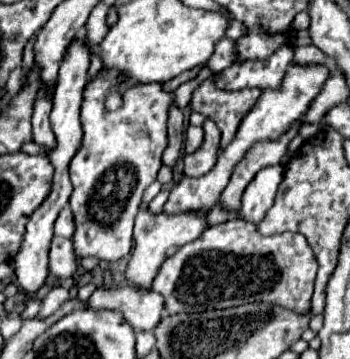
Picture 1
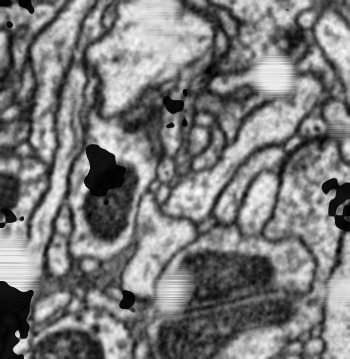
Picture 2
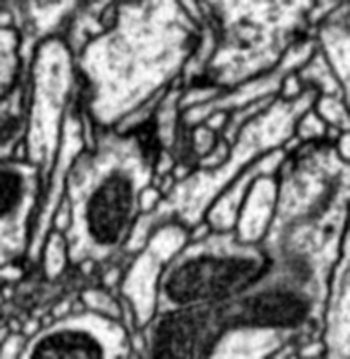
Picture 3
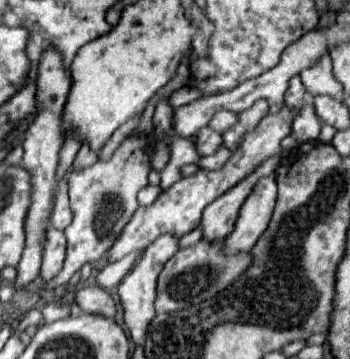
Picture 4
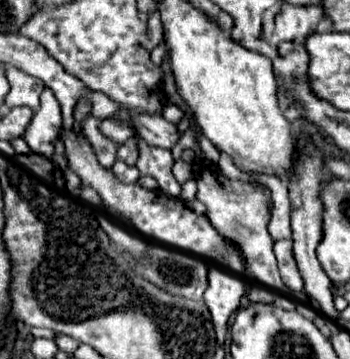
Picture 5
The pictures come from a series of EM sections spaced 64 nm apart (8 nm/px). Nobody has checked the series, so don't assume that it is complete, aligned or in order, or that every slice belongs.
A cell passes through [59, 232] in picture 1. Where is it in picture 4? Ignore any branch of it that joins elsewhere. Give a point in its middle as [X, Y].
[62, 215]

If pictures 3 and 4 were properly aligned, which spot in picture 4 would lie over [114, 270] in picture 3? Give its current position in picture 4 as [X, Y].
[114, 270]

